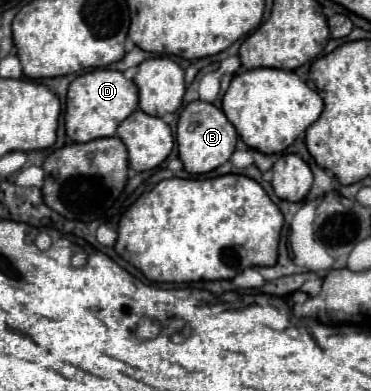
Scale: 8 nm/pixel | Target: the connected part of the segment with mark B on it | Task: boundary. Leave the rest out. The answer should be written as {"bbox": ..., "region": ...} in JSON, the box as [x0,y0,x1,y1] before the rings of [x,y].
{"bbox":[177,100,237,174],"region":[[[195,100],[185,106],[177,124],[177,144],[179,144],[179,158],[189,174],[205,174],[215,170],[217,166],[225,164],[237,144],[237,130],[227,120],[223,110],[215,108],[209,102]]]}

